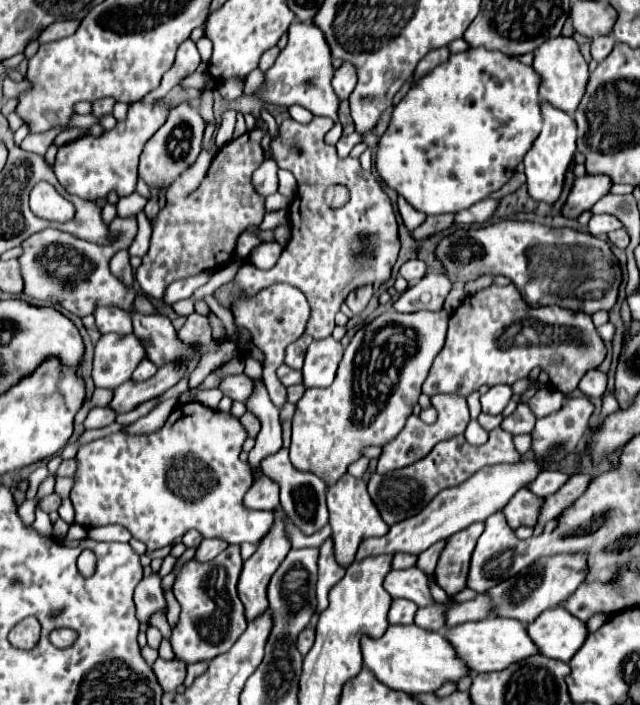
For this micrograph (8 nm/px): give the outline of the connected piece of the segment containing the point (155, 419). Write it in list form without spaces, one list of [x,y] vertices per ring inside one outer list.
[[[167,399],[167,401],[159,403],[149,415],[137,419],[137,421],[131,423],[131,425],[125,425],[121,431],[123,431],[123,433],[129,433],[129,435],[155,433],[155,431],[159,431],[159,429],[165,425],[165,421],[167,421],[167,417],[171,415],[171,411],[175,409],[175,405],[177,405],[175,399]]]

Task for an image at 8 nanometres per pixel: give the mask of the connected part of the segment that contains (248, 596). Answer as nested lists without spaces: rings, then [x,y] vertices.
[[[277,509],[275,511],[275,525],[273,529],[267,533],[267,537],[259,543],[257,551],[243,563],[243,571],[241,571],[241,577],[239,577],[239,585],[237,585],[237,591],[239,591],[239,599],[241,603],[245,605],[245,619],[247,621],[253,621],[257,619],[261,613],[265,613],[267,609],[267,585],[269,585],[269,577],[275,573],[277,565],[285,559],[285,555],[289,553],[291,545],[285,537],[285,531],[283,531],[283,511]]]

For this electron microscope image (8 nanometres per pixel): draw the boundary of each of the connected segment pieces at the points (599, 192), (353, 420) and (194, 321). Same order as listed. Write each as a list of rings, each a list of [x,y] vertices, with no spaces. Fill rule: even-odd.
[[[585,175],[581,179],[575,179],[567,195],[567,201],[561,207],[563,217],[577,219],[583,211],[591,209],[603,195],[607,195],[609,187],[611,187],[611,179],[603,175]]]
[[[389,309],[375,317],[371,323],[363,325],[347,345],[333,385],[325,389],[305,389],[303,397],[297,401],[293,415],[293,437],[289,447],[289,459],[293,467],[297,467],[297,471],[315,473],[327,485],[333,485],[347,473],[347,467],[361,457],[361,449],[365,449],[365,445],[383,447],[393,441],[405,427],[405,421],[417,405],[421,385],[429,373],[429,367],[443,347],[447,323],[449,313],[445,313],[443,309],[437,313],[417,311],[409,315]]]
[[[191,313],[185,321],[185,325],[179,329],[179,337],[183,341],[197,341],[201,345],[209,345],[213,339],[209,319],[199,313]]]

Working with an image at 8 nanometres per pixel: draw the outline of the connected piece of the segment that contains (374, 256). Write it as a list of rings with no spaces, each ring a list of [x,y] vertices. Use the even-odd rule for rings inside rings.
[[[313,117],[311,123],[301,125],[295,119],[287,119],[279,127],[279,137],[271,143],[271,153],[281,169],[289,169],[297,179],[297,197],[289,207],[291,239],[285,245],[277,265],[269,271],[257,269],[253,263],[239,267],[235,275],[237,293],[257,293],[265,289],[265,281],[287,281],[303,291],[309,301],[311,317],[305,333],[287,347],[285,365],[301,371],[305,351],[311,341],[331,335],[335,313],[345,301],[347,293],[357,285],[383,283],[399,253],[397,221],[393,205],[383,191],[381,183],[371,171],[363,171],[357,159],[339,159],[335,147],[325,145],[323,135],[331,129],[329,117]],[[329,181],[343,181],[349,189],[349,201],[333,209],[325,203],[325,189]]]

